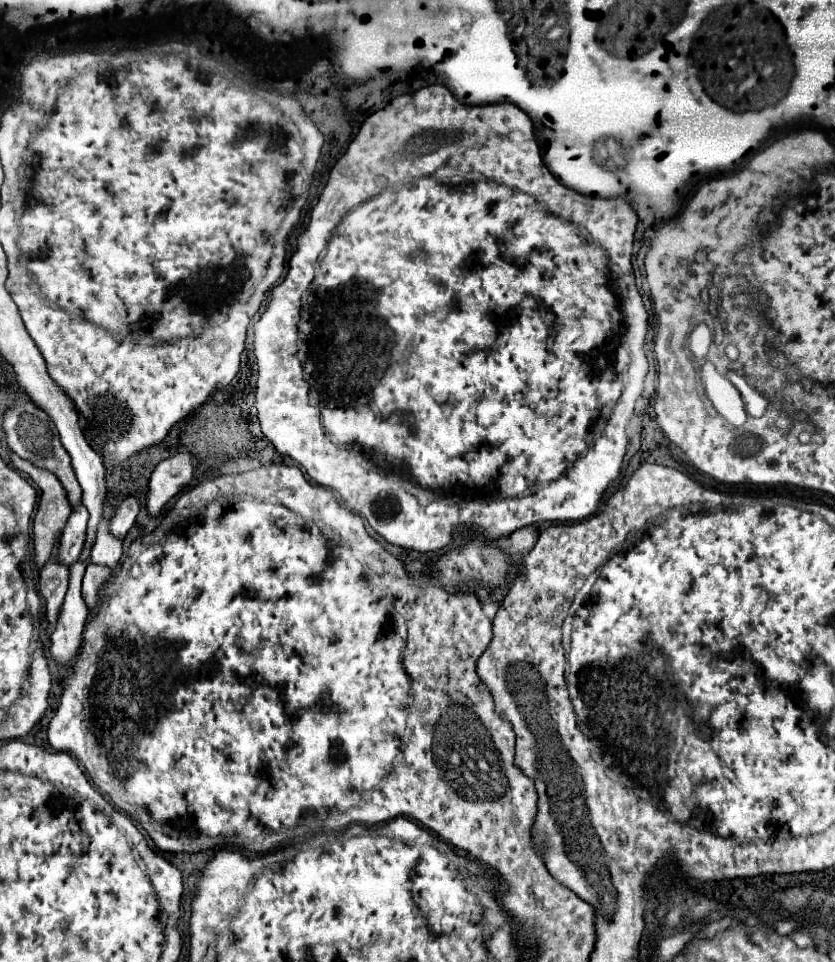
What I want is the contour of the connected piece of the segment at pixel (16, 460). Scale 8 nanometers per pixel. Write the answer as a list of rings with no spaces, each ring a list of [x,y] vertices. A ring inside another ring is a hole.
[[[11,452],[11,464],[13,464],[19,472],[27,474],[27,476],[33,480],[33,484],[41,490],[39,506],[37,506],[37,516],[35,516],[35,520],[33,520],[35,562],[37,562],[37,566],[41,568],[41,566],[49,560],[51,550],[53,550],[53,544],[55,544],[57,536],[61,534],[61,530],[63,530],[63,526],[65,526],[65,522],[67,522],[67,518],[69,518],[69,514],[71,514],[71,504],[69,504],[69,500],[67,500],[67,492],[63,490],[63,486],[61,486],[61,482],[57,480],[55,474],[51,474],[49,470],[39,468],[39,466],[35,466],[35,464],[31,464],[31,462],[23,460],[23,458],[19,458],[15,452]]]

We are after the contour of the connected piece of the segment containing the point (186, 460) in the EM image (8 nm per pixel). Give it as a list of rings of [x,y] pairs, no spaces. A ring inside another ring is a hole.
[[[179,452],[157,464],[147,492],[147,510],[151,516],[159,516],[163,506],[189,486],[193,480],[193,460],[191,452]]]

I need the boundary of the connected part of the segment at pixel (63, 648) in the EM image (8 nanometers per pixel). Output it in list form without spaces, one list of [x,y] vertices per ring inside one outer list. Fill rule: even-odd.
[[[83,558],[69,568],[69,590],[59,612],[57,626],[51,634],[51,654],[59,664],[69,664],[81,646],[81,632],[89,614],[89,608],[81,596],[81,578],[87,564],[89,558]]]

